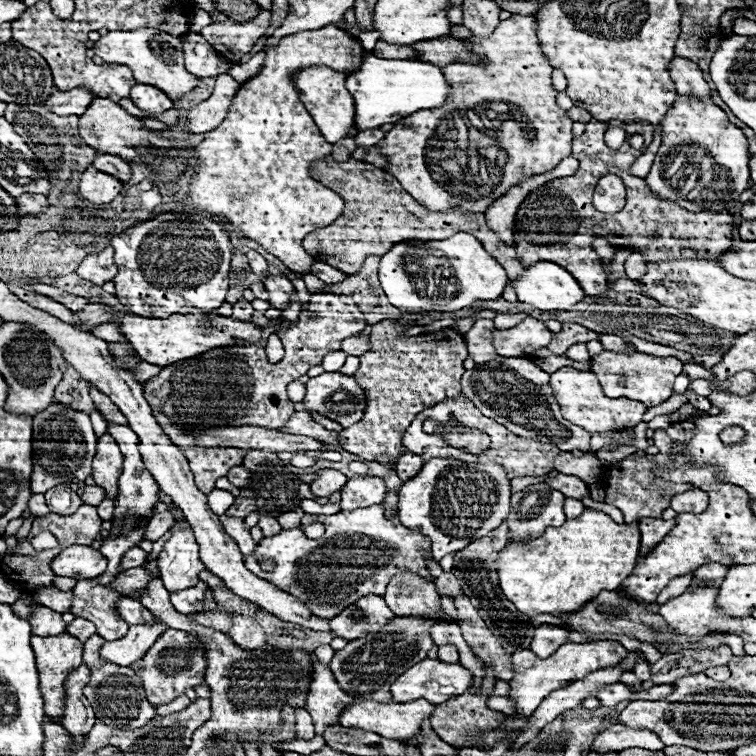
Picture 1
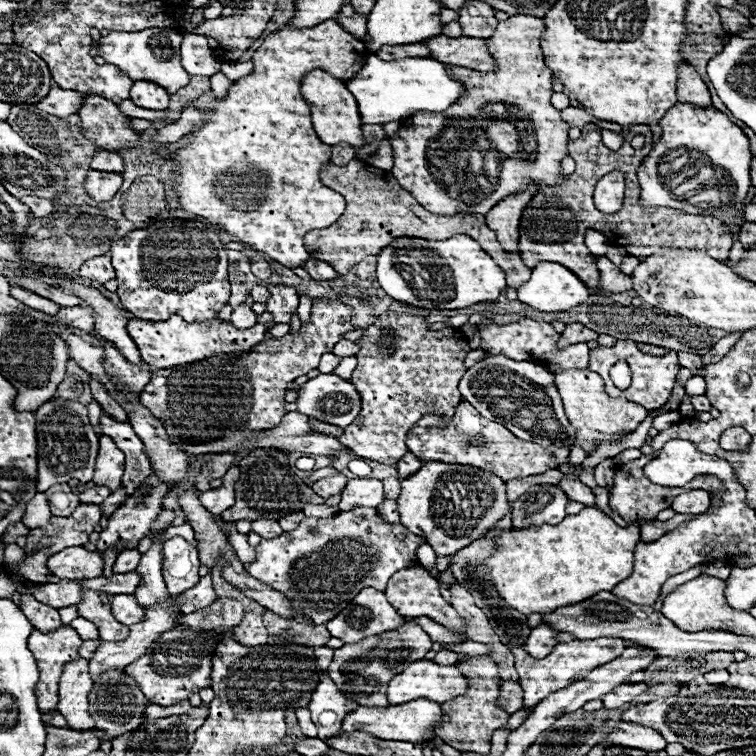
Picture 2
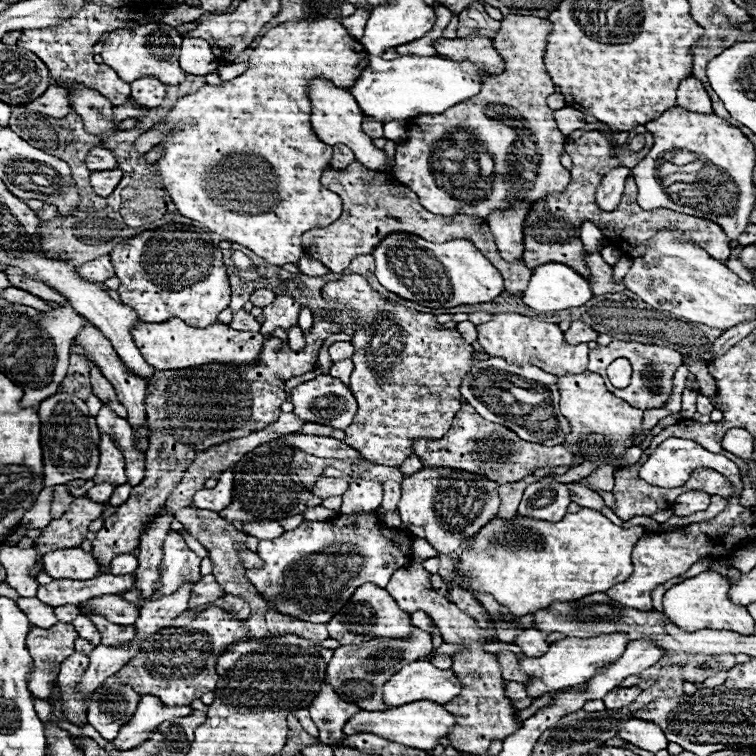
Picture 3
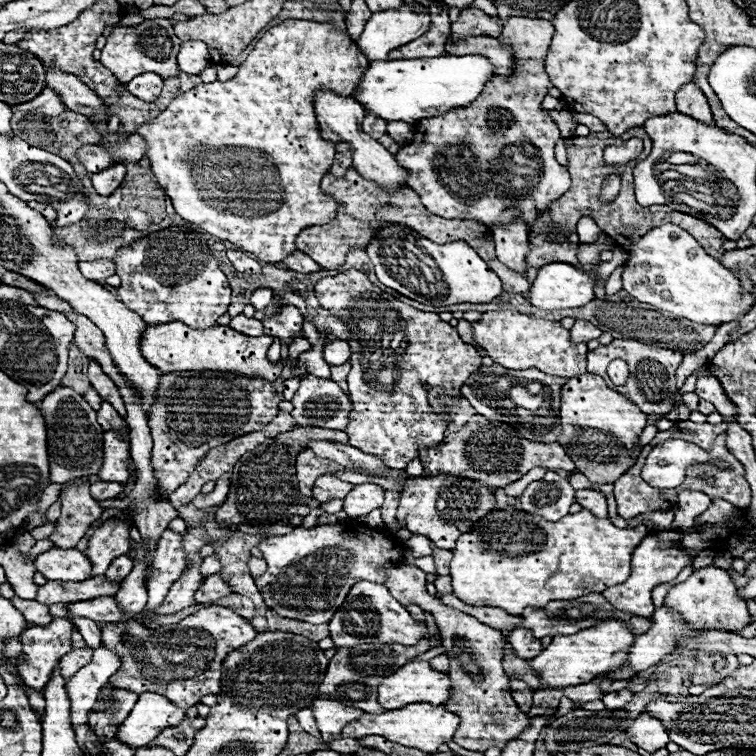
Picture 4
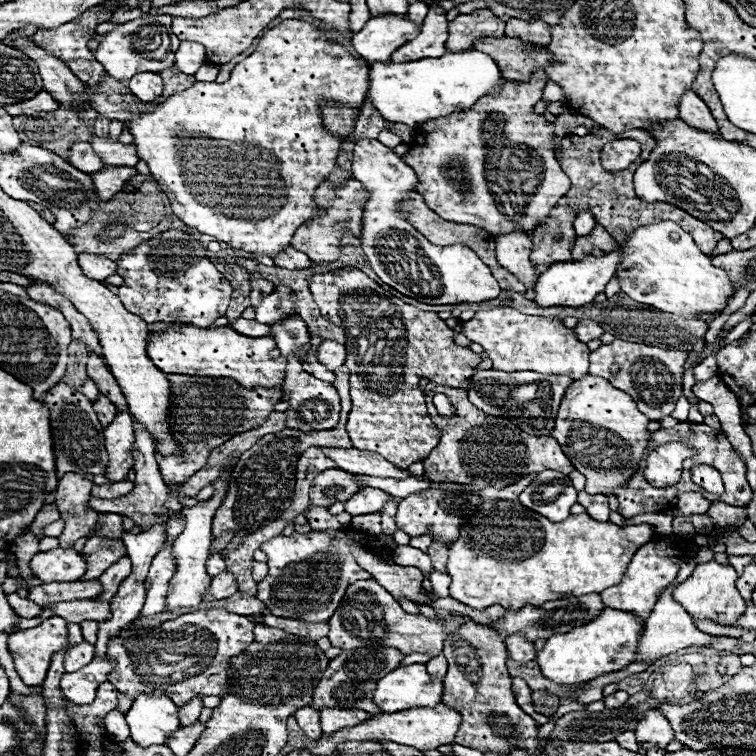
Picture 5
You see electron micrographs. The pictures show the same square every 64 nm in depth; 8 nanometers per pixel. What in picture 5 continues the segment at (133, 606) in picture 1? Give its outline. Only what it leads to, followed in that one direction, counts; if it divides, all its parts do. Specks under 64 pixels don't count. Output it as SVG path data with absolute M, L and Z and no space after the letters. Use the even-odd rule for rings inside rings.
M82 600L82 602L58 602L58 604L46 604L44 608L54 610L54 616L66 618L66 622L80 624L82 620L106 620L110 618L110 604L100 604L94 600Z

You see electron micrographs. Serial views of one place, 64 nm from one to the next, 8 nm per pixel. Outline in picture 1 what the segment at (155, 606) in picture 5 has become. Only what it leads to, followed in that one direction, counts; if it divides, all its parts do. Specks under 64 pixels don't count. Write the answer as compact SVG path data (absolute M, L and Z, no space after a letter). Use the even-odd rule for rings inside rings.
M184 518L180 522L176 520L172 528L174 532L158 556L160 576L168 592L196 586L200 582L198 572L204 570L204 564L198 558L198 544L192 530L182 530L190 528L188 522Z

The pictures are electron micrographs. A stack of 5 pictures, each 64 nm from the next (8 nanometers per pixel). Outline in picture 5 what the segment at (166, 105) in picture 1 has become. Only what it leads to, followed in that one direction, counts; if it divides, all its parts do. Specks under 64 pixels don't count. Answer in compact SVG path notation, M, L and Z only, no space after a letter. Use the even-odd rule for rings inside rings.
M142 72L128 82L128 88L142 102L154 102L162 94L162 78L156 72Z

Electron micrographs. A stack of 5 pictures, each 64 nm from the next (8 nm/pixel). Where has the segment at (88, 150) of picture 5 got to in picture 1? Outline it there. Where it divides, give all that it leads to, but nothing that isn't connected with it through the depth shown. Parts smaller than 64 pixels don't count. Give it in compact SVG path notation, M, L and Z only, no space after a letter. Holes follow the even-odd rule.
M98 154L96 160L92 162L94 168L106 172L106 174L112 174L116 176L118 180L126 182L130 178L130 166L126 160L118 158L118 156L112 156L112 154Z

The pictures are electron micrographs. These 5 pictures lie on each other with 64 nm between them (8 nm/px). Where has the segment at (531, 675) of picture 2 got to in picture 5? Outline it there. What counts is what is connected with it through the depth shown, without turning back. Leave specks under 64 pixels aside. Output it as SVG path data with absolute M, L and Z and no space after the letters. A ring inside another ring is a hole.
M604 608L598 618L576 626L566 634L554 634L546 640L544 648L536 656L540 670L544 676L554 680L556 684L580 684L594 680L608 672L618 672L634 662L638 652L638 640L642 634L642 618L634 612Z

